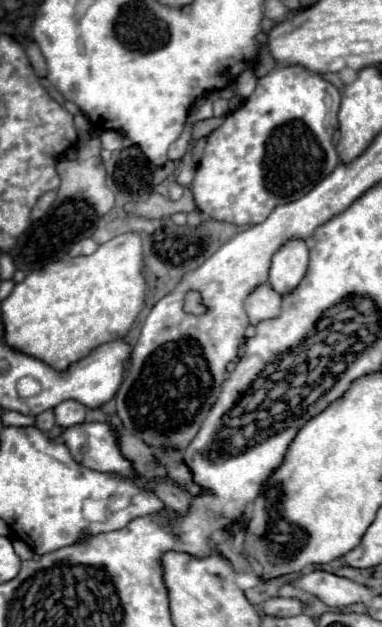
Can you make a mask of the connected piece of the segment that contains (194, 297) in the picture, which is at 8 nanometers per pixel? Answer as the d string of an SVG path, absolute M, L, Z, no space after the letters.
M188 293L188 297L186 297L186 305L184 305L184 309L188 311L188 313L204 313L206 309L204 309L204 305L202 305L202 301L200 301L200 295L198 293Z

